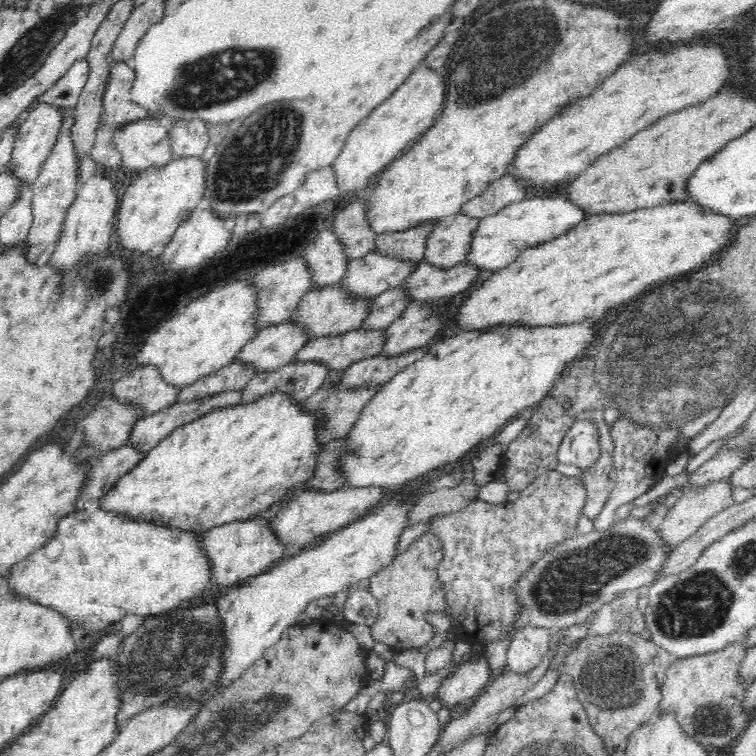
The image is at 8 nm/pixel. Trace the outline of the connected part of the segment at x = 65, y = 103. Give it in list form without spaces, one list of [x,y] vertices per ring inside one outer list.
[[[86,59],[76,60],[74,64],[67,70],[66,74],[59,78],[46,92],[42,92],[40,96],[36,96],[38,105],[50,105],[53,107],[72,107],[76,102],[78,92],[84,86],[84,80],[88,76],[88,64]]]

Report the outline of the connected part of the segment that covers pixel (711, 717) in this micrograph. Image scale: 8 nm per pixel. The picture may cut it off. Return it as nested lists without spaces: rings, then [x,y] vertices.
[[[740,642],[732,643],[720,652],[674,659],[665,674],[661,700],[657,704],[655,716],[674,717],[684,736],[693,738],[703,746],[713,744],[722,749],[730,749],[752,717],[752,714],[746,716],[744,713],[738,713],[744,686],[740,684],[738,670],[745,651]]]

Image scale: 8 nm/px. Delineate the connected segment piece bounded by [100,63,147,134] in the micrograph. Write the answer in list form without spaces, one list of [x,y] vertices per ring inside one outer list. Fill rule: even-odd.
[[[112,64],[109,67],[108,80],[106,80],[104,92],[100,96],[100,106],[101,111],[104,110],[102,124],[106,124],[114,134],[118,129],[123,129],[126,125],[130,125],[131,122],[147,117],[144,109],[128,100],[127,91],[130,82],[132,82],[132,69],[129,68],[128,64]]]

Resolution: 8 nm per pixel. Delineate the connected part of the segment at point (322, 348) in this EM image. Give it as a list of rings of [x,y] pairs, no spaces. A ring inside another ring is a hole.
[[[354,328],[311,338],[297,354],[298,360],[321,360],[341,371],[352,363],[382,353],[389,328]]]

